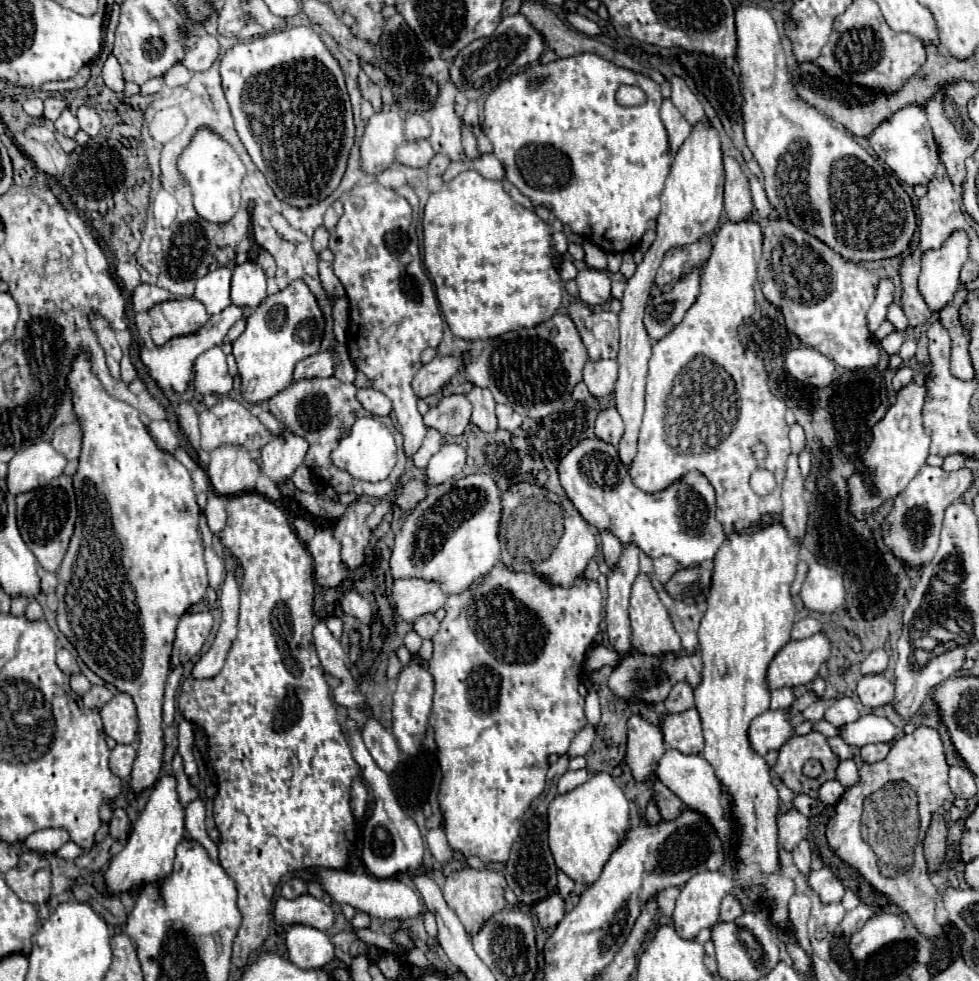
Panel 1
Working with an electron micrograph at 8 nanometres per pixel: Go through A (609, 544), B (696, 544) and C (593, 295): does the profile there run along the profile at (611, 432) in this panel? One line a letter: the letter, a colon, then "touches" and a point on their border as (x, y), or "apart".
A: apart
B: touches (606, 442)
C: apart

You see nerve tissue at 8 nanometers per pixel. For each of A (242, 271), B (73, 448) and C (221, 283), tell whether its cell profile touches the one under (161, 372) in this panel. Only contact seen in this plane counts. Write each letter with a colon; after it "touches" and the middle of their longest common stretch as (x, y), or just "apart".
A: touches (240, 306)
B: apart
C: touches (220, 310)

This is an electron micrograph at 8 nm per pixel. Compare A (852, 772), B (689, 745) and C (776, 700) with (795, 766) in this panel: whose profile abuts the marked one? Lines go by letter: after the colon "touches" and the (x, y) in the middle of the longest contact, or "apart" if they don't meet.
A: touches (836, 768)
B: apart
C: apart

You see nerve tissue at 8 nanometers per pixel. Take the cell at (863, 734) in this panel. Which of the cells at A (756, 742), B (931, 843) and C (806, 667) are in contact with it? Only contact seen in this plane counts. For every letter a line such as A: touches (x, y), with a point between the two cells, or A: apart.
A: apart
B: apart
C: apart

